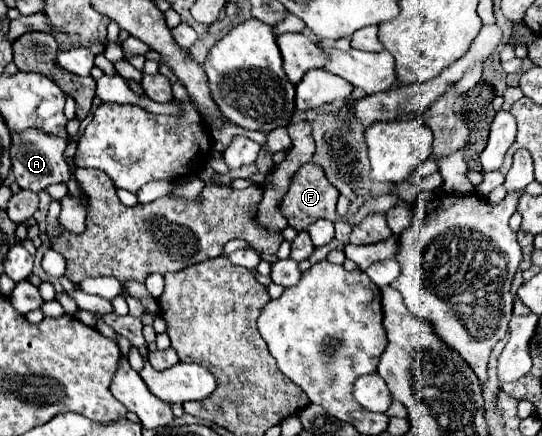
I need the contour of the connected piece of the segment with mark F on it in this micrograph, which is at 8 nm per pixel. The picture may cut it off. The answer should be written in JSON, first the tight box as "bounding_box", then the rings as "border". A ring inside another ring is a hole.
{"bounding_box":[282,162,340,230],"border":[[[308,162],[294,174],[290,190],[282,202],[282,214],[296,230],[306,230],[318,218],[338,222],[338,196],[340,194],[332,188],[322,168]]]}

